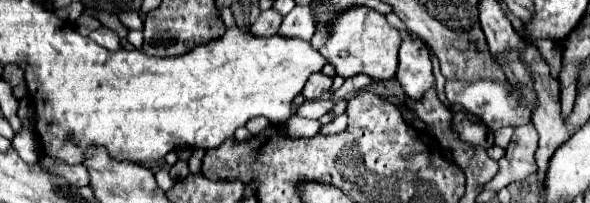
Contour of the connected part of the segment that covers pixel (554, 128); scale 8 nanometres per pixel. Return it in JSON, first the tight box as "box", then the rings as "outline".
{"box":[524,46,570,182],"outline":[[[532,46],[524,48],[524,60],[528,62],[528,66],[530,66],[530,70],[532,70],[534,88],[536,88],[538,98],[540,98],[540,106],[532,112],[532,124],[534,124],[534,128],[536,128],[538,134],[540,134],[540,146],[538,146],[538,150],[536,150],[536,162],[538,162],[538,180],[544,182],[544,172],[546,172],[546,168],[548,168],[550,156],[554,154],[554,150],[556,150],[562,142],[566,142],[566,140],[570,138],[570,132],[566,130],[566,126],[564,126],[564,122],[562,122],[562,116],[560,116],[560,86],[558,86],[558,80],[554,80],[554,78],[550,76],[550,70],[548,70],[546,62],[542,60],[542,56],[540,56],[540,52],[538,52],[536,48],[532,48]]]}

